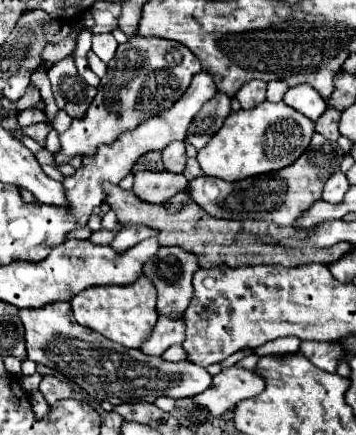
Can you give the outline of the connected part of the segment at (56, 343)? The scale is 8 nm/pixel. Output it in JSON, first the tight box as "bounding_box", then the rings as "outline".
{"bounding_box":[19,302,211,406],"outline":[[[53,302],[41,308],[23,308],[19,310],[19,316],[25,328],[27,358],[61,372],[95,402],[107,400],[109,404],[117,406],[125,402],[155,402],[157,396],[187,398],[205,392],[205,388],[211,384],[207,370],[197,368],[197,364],[189,364],[187,360],[165,364],[157,356],[145,356],[141,350],[113,344],[109,338],[77,324],[69,302]]]}

